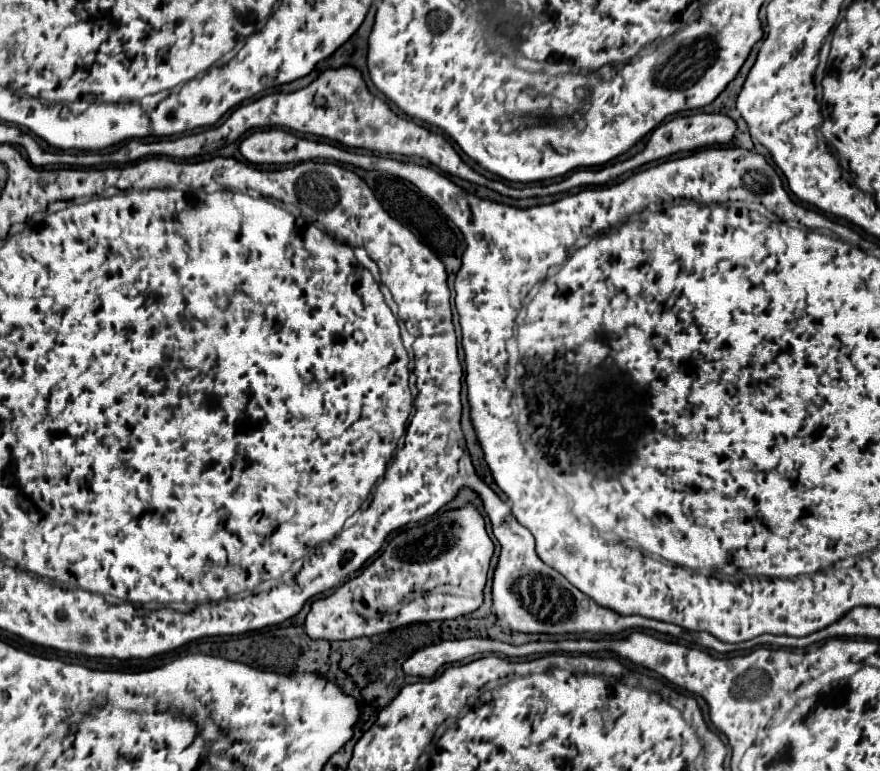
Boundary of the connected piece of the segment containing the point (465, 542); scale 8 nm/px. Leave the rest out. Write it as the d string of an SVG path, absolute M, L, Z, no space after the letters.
M473 507L443 511L387 541L383 553L335 593L311 603L305 633L311 639L343 641L371 637L409 623L455 619L483 603L493 541Z

